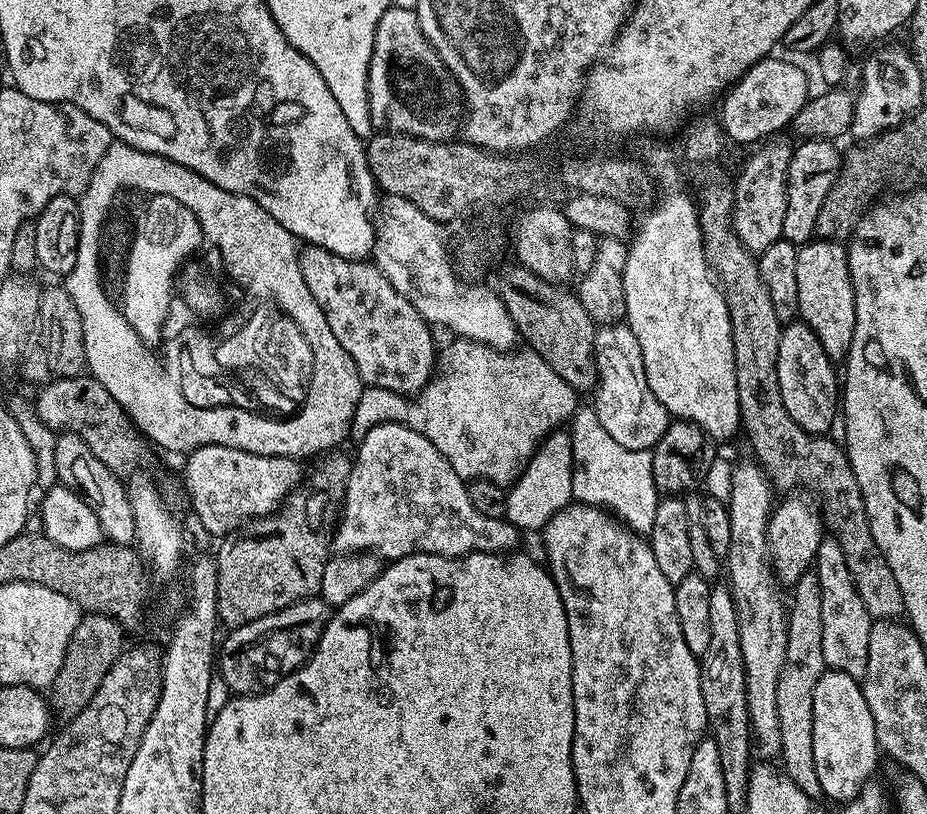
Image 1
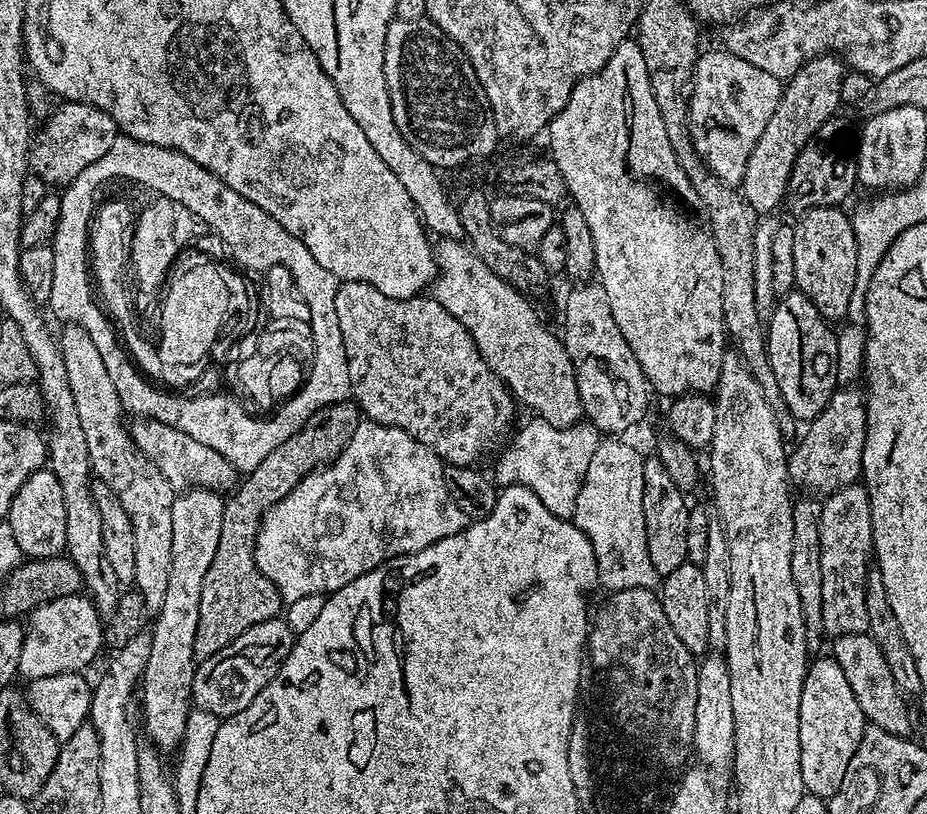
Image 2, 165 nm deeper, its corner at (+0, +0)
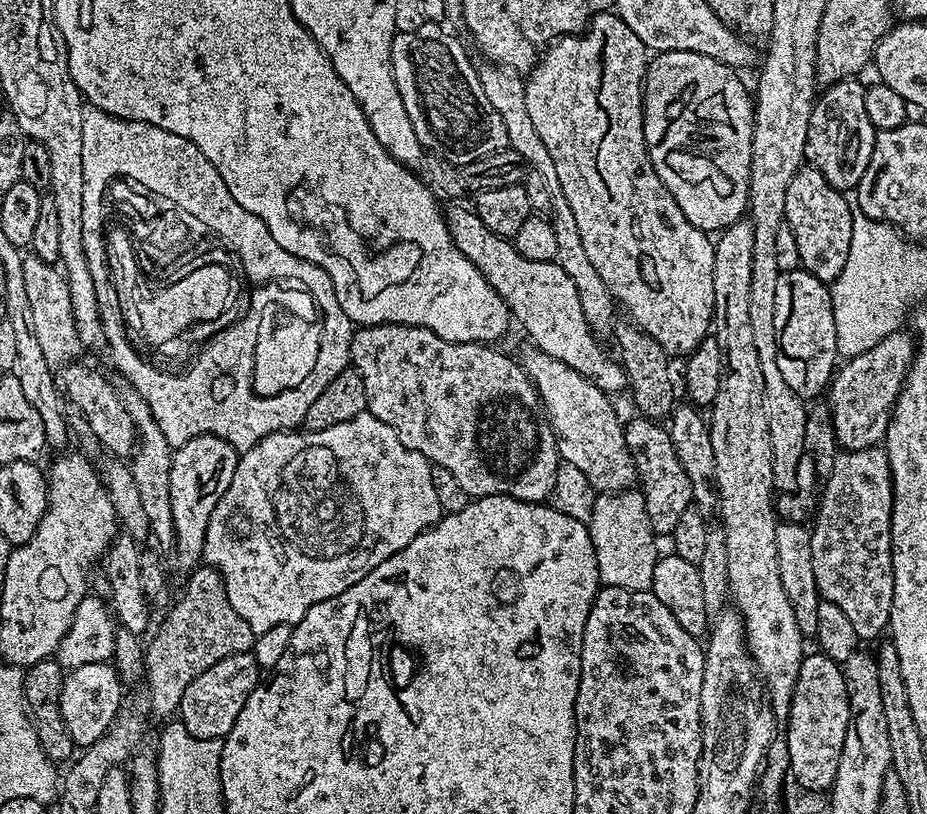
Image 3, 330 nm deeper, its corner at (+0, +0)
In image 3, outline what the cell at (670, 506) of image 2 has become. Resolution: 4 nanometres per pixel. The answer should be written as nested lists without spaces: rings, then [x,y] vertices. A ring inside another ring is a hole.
[[[637,415],[635,419],[624,424],[626,446],[636,467],[639,483],[644,483],[644,509],[652,531],[657,537],[667,537],[674,530],[674,526],[678,526],[680,515],[693,507],[690,478],[686,478],[686,470],[682,470],[678,454],[674,454],[674,442],[670,442],[667,427],[663,423],[649,420],[646,416]]]

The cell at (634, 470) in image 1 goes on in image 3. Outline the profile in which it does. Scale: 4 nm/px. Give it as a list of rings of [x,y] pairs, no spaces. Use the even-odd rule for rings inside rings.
[[[625,490],[597,495],[588,525],[595,556],[598,558],[601,585],[630,589],[632,592],[649,591],[660,550],[644,509],[643,491]]]

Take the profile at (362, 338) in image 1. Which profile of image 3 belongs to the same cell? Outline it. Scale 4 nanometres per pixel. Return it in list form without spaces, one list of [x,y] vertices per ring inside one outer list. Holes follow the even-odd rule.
[[[369,324],[357,327],[352,333],[349,354],[351,367],[355,368],[356,373],[362,378],[362,386],[366,386],[367,411],[371,412],[374,418],[386,422],[386,426],[399,432],[401,442],[410,450],[425,456],[429,464],[450,470],[450,474],[454,474],[454,478],[458,478],[458,486],[462,486],[462,490],[466,490],[469,498],[509,496],[531,504],[539,504],[551,497],[556,481],[556,472],[562,463],[560,449],[556,443],[556,435],[552,433],[548,417],[544,414],[544,407],[540,405],[538,390],[532,384],[528,371],[519,359],[511,360],[506,353],[499,352],[496,346],[448,342],[446,338],[440,338],[438,334],[434,334],[430,330],[409,324]]]

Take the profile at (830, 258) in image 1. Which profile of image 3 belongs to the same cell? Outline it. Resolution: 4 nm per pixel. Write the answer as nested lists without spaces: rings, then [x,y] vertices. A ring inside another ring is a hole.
[[[801,166],[790,178],[790,187],[786,189],[786,210],[784,211],[784,223],[794,230],[794,238],[798,241],[798,258],[800,267],[805,268],[814,278],[822,283],[831,285],[833,280],[842,274],[842,266],[846,266],[846,257],[850,254],[850,230],[852,229],[853,205],[845,193],[839,192],[818,169],[811,166]]]

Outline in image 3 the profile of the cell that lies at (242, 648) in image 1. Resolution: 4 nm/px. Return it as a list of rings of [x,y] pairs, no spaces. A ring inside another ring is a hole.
[[[239,652],[233,656],[222,658],[222,662],[214,662],[206,674],[198,674],[190,686],[186,686],[186,694],[182,694],[182,702],[178,709],[179,719],[194,734],[194,738],[219,740],[227,736],[234,726],[238,714],[242,714],[242,706],[246,706],[246,698],[261,683],[262,669],[251,652]]]

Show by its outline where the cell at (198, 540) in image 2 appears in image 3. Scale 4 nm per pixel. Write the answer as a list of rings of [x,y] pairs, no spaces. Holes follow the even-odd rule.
[[[217,436],[190,438],[190,442],[172,453],[170,506],[174,510],[174,556],[185,570],[191,570],[201,563],[206,542],[206,526],[210,526],[210,514],[214,514],[218,498],[226,494],[226,486],[230,486],[239,461],[236,448]]]

